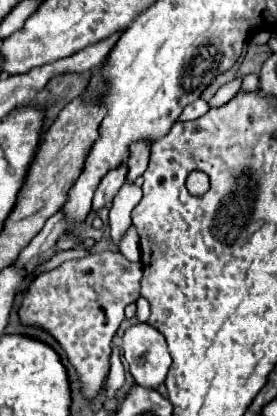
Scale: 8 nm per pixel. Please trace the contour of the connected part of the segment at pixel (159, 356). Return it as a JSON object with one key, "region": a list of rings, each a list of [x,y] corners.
{"region":[[[136,323],[126,329],[122,351],[130,365],[136,383],[148,389],[158,389],[168,375],[172,357],[166,347],[164,335],[148,323]]]}

